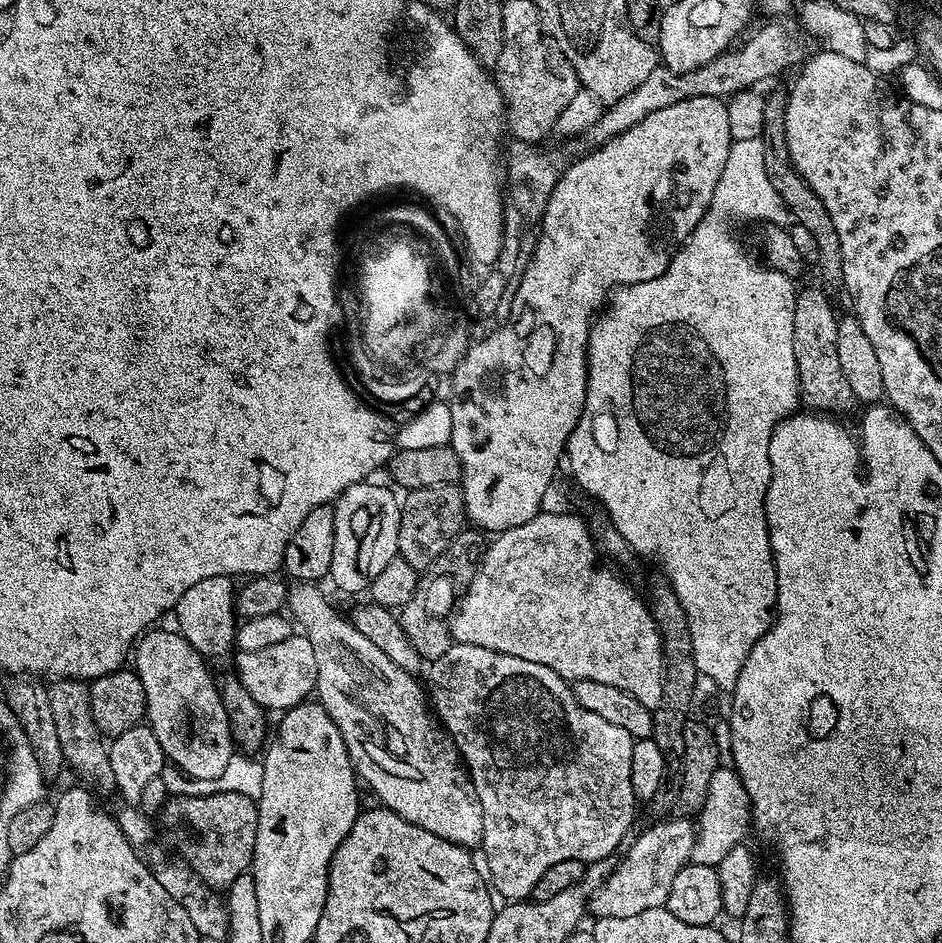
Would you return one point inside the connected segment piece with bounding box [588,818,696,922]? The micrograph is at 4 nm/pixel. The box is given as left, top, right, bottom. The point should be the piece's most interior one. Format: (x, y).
(641, 883)

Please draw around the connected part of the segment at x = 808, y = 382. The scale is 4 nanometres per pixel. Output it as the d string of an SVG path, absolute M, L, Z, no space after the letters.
M801 287L794 302L794 358L798 366L800 379L799 403L808 410L832 410L828 408L861 407L860 399L850 390L850 382L846 382L846 374L842 374L842 366L838 362L838 312L832 309L828 296L820 288Z

